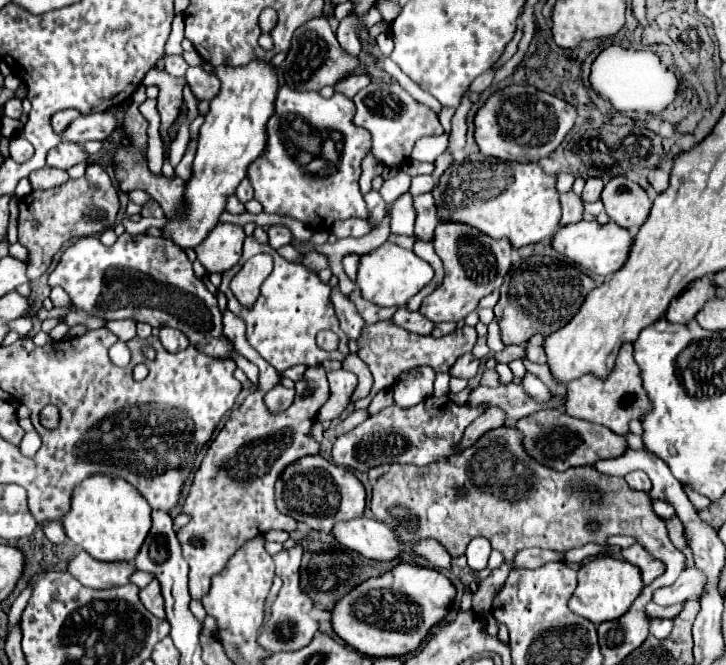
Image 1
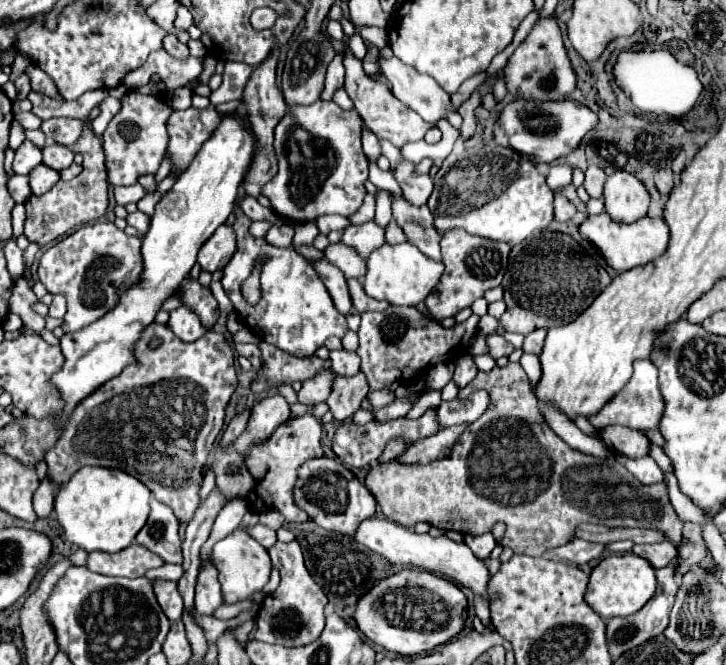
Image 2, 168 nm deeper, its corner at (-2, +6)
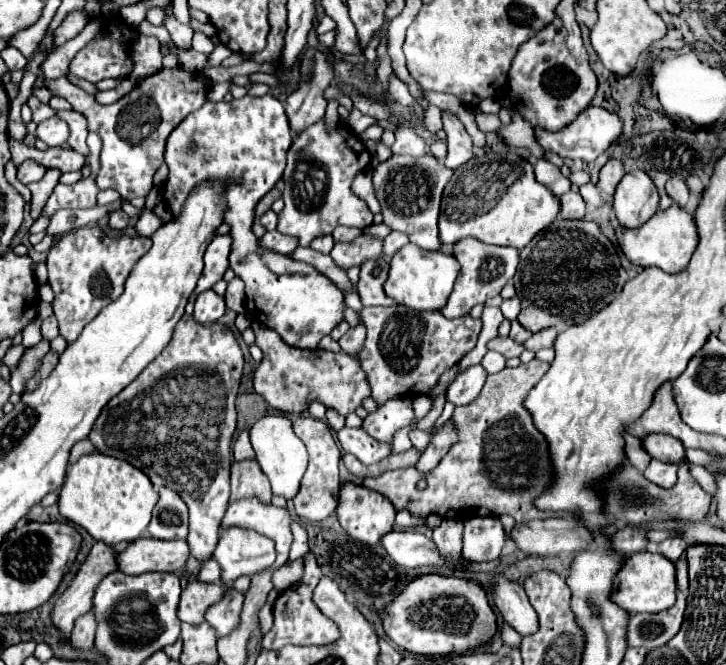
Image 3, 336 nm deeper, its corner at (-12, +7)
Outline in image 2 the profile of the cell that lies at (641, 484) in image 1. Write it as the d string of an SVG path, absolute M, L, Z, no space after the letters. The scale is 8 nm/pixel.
M650 456L634 458L634 460L624 460L626 470L630 470L642 484L656 484L662 482L662 470Z

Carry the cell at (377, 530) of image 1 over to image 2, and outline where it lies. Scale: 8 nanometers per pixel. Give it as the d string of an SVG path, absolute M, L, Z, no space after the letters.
M368 518L364 520L358 530L354 532L354 540L368 546L372 552L384 556L392 564L402 564L402 566L412 566L420 570L428 570L434 574L442 574L450 580L462 582L466 588L472 592L488 598L486 594L486 582L490 578L486 566L466 548L466 544L456 544L446 536L430 536L430 534L416 534L410 528L398 526L396 522L384 520L384 518Z

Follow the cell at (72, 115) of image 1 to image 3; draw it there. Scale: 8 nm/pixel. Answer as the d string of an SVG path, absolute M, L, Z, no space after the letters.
M30 95L28 105L30 105L30 109L32 109L32 121L34 121L34 123L40 123L40 121L44 121L44 119L50 119L50 117L56 113L50 105L40 103L34 95Z

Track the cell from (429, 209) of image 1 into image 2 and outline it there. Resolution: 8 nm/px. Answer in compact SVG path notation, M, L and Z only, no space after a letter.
M404 162L398 166L396 170L396 180L402 186L404 198L412 204L412 206L424 206L432 194L432 178L428 174L416 176L414 174L414 164L412 162Z

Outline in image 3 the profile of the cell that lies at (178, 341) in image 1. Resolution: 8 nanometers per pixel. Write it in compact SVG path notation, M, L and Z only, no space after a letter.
M204 291L196 297L196 303L194 303L194 319L202 325L206 323L214 323L218 321L226 311L226 305L224 305L224 297L214 293L214 291Z

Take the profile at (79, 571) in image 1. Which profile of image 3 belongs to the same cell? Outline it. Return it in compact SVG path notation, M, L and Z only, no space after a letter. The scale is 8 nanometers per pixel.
M140 537L118 553L118 569L128 575L140 575L146 571L180 571L190 557L186 541L160 541Z

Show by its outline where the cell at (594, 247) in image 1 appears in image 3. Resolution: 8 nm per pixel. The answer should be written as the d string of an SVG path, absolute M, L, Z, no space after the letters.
M670 205L666 211L656 211L656 215L638 229L626 231L624 227L618 227L616 237L622 251L634 265L640 265L640 267L654 265L664 269L666 273L680 273L682 269L686 269L698 245L698 229L696 229L694 217L684 209L680 209L678 205Z

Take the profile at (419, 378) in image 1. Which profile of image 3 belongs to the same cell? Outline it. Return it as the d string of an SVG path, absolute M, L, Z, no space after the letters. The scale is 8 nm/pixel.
M396 397L386 401L376 413L364 419L364 429L370 437L380 443L392 443L392 437L398 429L410 427L414 421L414 409L410 397Z

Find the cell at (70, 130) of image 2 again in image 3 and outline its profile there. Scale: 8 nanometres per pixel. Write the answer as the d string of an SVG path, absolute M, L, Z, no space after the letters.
M50 117L42 123L38 123L36 137L42 139L48 147L56 147L56 145L68 141L68 125L64 121L60 121L58 117Z

